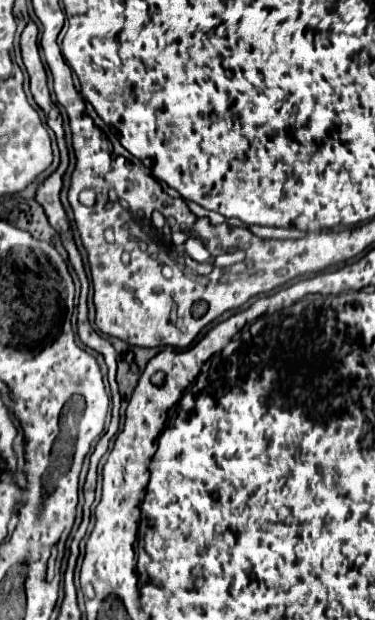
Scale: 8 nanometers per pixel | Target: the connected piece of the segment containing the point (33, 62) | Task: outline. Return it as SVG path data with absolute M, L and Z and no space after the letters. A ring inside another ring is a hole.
M30 21L26 25L26 29L22 31L22 37L20 37L22 61L24 61L24 67L26 67L28 75L30 75L30 91L32 91L32 97L38 103L38 107L46 113L46 121L48 121L50 129L56 133L58 147L60 147L60 157L68 157L66 139L64 139L64 127L62 127L62 117L60 117L58 107L52 103L50 93L48 93L48 87L46 87L46 71L44 71L42 61L40 61L40 55L38 55L36 37L38 37L38 29Z

